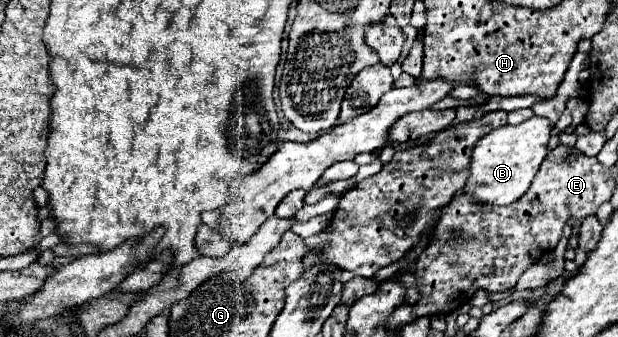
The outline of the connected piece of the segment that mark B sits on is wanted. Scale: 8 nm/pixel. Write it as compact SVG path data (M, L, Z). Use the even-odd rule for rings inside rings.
M530 117L520 125L504 125L484 135L472 151L470 175L464 185L464 195L474 197L478 203L510 205L520 199L530 187L542 159L546 157L546 145L552 125L542 117Z

